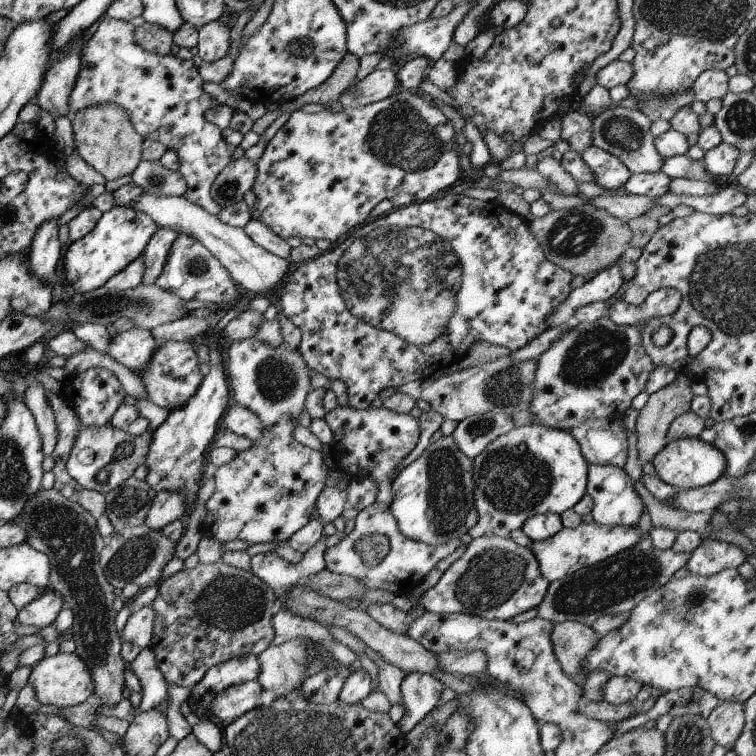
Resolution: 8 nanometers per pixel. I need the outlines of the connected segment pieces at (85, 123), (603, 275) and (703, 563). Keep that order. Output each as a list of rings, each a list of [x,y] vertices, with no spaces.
[[[103,102],[97,106],[87,106],[69,118],[77,154],[105,181],[131,174],[140,163],[142,139],[133,130],[127,112],[121,106]]]
[[[619,263],[611,265],[607,269],[586,278],[586,281],[579,288],[569,292],[569,295],[561,306],[557,306],[546,318],[547,327],[561,326],[565,322],[572,321],[575,310],[591,303],[601,303],[608,300],[617,292],[624,281],[621,278]]]
[[[709,539],[701,542],[690,554],[685,568],[689,571],[689,575],[709,577],[724,569],[737,569],[746,562],[746,558],[735,544]]]

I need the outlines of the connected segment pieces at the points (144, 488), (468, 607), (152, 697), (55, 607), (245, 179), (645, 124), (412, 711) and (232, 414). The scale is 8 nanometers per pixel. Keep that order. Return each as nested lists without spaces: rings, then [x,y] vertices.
[[[131,476],[104,495],[105,513],[114,533],[143,525],[155,492],[144,481]]]
[[[482,535],[473,538],[465,552],[437,578],[437,584],[421,596],[406,599],[383,590],[367,589],[363,592],[363,600],[367,604],[391,604],[406,612],[412,606],[421,606],[429,614],[463,613],[489,620],[510,621],[515,615],[538,606],[549,584],[539,574],[539,564],[530,549],[518,546],[510,537]]]
[[[148,647],[141,649],[134,660],[126,666],[139,680],[141,686],[141,704],[137,711],[144,712],[168,702],[167,683],[161,672],[155,668],[153,652]]]
[[[49,589],[43,590],[35,600],[16,612],[13,626],[17,622],[21,626],[37,626],[42,629],[54,624],[63,608],[65,608],[65,604],[58,593]]]
[[[241,156],[231,160],[217,174],[210,187],[211,199],[220,207],[220,210],[243,199],[247,190],[251,191],[255,180],[256,164]]]
[[[611,108],[602,116],[591,120],[591,145],[615,156],[629,173],[658,173],[662,160],[653,147],[649,134],[650,121],[634,109]]]
[[[409,672],[399,684],[404,712],[396,723],[402,734],[407,734],[424,716],[437,706],[444,686],[427,673]]]
[[[235,404],[231,406],[220,424],[227,428],[232,434],[243,436],[249,441],[259,439],[264,433],[264,427],[259,418],[248,409]]]

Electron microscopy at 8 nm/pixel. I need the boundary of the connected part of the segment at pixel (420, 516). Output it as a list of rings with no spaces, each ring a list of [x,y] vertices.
[[[442,436],[430,444],[415,458],[409,466],[405,466],[391,482],[391,504],[389,512],[395,518],[397,529],[403,537],[413,542],[421,542],[435,547],[449,542],[459,542],[463,534],[471,530],[477,522],[477,512],[473,505],[473,478],[471,474],[472,460],[463,456],[451,436]]]

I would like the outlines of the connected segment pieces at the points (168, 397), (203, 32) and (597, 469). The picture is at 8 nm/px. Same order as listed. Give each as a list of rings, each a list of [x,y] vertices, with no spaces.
[[[173,340],[157,341],[158,347],[143,372],[139,372],[138,378],[143,384],[145,398],[155,406],[165,408],[168,411],[179,408],[195,394],[199,388],[202,376],[199,374],[199,362],[195,354],[195,341],[174,342]]]
[[[221,20],[209,22],[197,29],[198,40],[193,52],[205,63],[220,60],[228,52],[230,29]]]
[[[588,465],[585,493],[592,501],[591,516],[595,523],[606,526],[635,526],[645,509],[623,468],[612,465]]]

